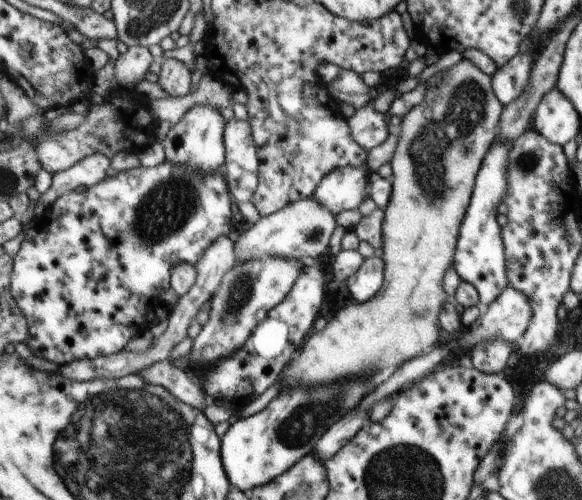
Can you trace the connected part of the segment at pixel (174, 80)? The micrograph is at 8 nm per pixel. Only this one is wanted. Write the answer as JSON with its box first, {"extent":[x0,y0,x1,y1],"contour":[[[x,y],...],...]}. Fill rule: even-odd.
{"extent":[159,58,192,97],"contour":[[[169,58],[162,62],[159,75],[162,86],[174,97],[185,97],[192,92],[192,74],[185,58]]]}

